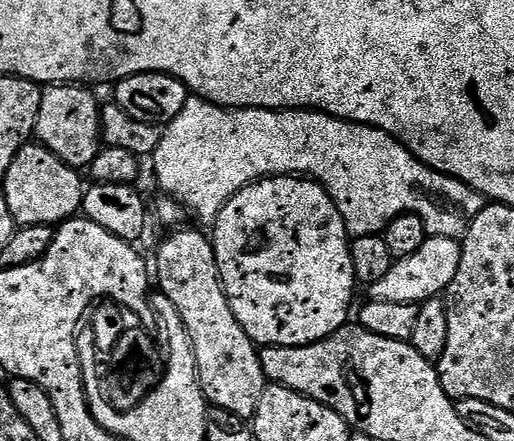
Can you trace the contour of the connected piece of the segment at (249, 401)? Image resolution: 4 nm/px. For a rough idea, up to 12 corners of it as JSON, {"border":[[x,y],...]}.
{"border":[[169,231],[154,276],[190,332],[209,405],[251,421],[260,354],[211,239]]}

